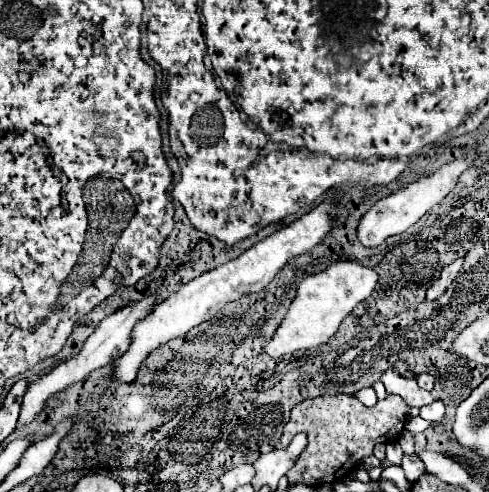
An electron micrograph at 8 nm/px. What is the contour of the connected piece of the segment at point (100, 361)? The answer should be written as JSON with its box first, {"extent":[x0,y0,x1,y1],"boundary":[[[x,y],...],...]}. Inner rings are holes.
{"extent":[17,297,157,425],"boundary":[[[145,297],[143,301],[131,303],[131,305],[123,307],[123,309],[119,309],[119,311],[115,311],[113,315],[105,317],[105,319],[101,321],[101,325],[99,325],[99,327],[95,329],[95,333],[85,341],[83,349],[81,349],[75,357],[61,361],[61,363],[59,363],[55,369],[51,369],[47,375],[31,381],[31,383],[27,385],[25,395],[23,395],[23,401],[21,401],[21,413],[19,413],[17,425],[29,425],[29,423],[45,409],[47,401],[49,401],[53,395],[61,393],[61,391],[67,389],[69,385],[85,379],[91,371],[95,371],[95,369],[99,369],[99,367],[105,367],[105,365],[113,363],[115,357],[123,355],[123,351],[127,349],[127,343],[129,343],[129,339],[131,339],[131,331],[133,331],[135,323],[137,323],[139,319],[145,319],[145,315],[151,311],[151,307],[153,307],[155,303],[157,303],[155,297]]]}

